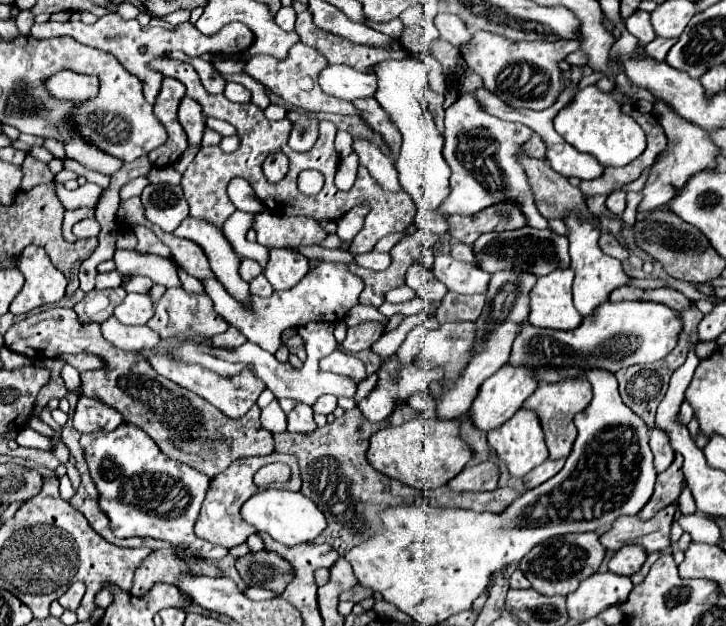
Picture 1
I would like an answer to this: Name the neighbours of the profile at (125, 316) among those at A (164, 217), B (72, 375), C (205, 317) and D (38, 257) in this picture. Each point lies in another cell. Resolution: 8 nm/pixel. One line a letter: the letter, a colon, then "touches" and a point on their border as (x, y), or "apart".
A: apart
B: apart
C: touches (153, 313)
D: apart

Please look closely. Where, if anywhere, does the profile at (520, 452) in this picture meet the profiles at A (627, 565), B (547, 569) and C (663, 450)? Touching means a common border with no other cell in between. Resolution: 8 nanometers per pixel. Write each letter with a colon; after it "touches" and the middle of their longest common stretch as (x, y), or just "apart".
A: apart
B: apart
C: apart

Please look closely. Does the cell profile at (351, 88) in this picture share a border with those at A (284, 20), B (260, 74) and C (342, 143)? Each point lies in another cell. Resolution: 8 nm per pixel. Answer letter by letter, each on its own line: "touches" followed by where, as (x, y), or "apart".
A: apart
B: touches (327, 92)
C: apart

